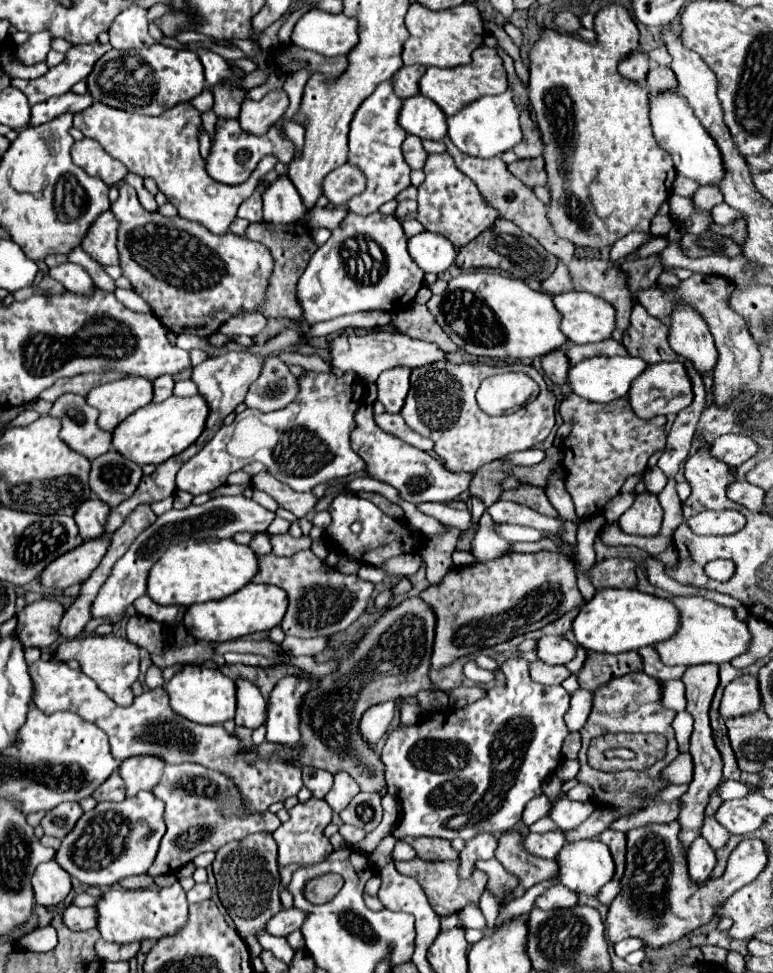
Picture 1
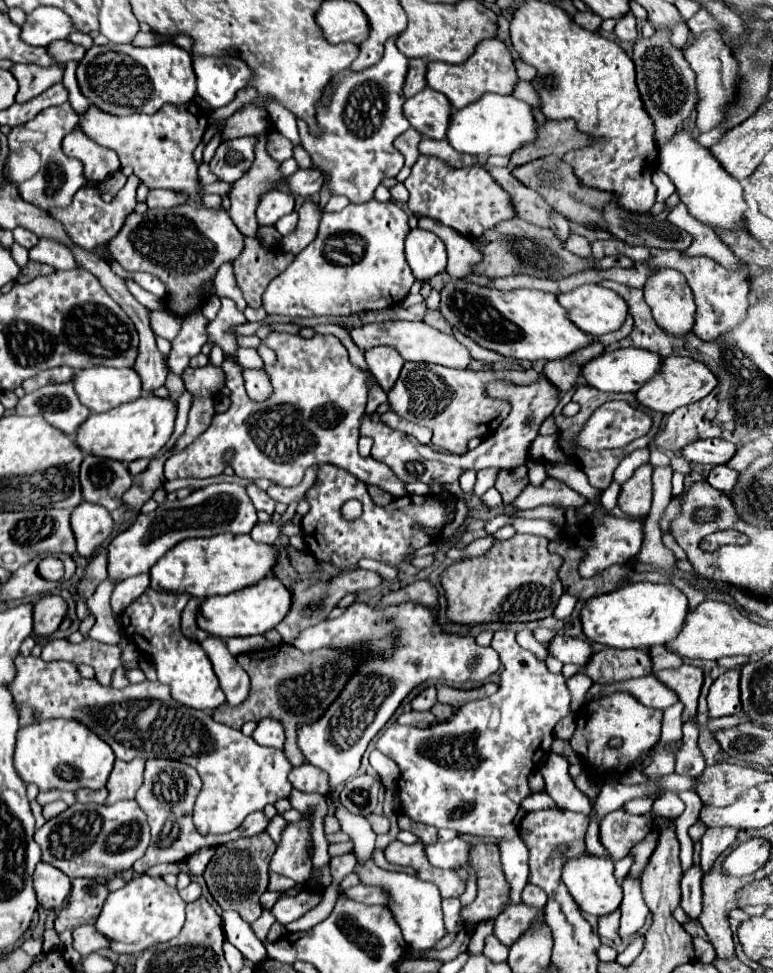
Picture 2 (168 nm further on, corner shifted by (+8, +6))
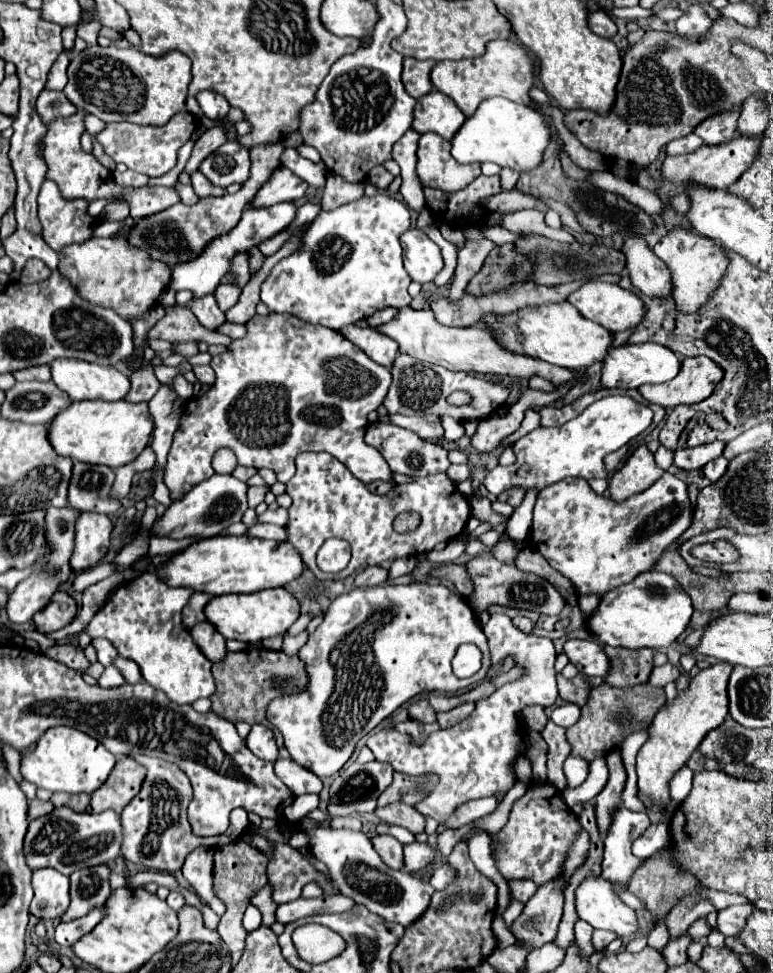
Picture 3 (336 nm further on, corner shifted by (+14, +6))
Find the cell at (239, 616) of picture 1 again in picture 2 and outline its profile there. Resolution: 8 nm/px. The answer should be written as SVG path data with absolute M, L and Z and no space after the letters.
M268 576L256 586L248 586L244 590L236 590L226 596L206 598L196 614L196 622L204 632L218 638L256 636L276 628L276 624L288 614L288 608L290 608L290 590L276 576Z

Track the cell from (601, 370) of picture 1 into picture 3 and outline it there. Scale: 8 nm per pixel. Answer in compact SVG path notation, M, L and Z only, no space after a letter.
M626 344L610 352L610 358L602 368L602 384L606 388L638 388L642 384L662 384L672 380L680 372L680 362L682 358L662 344Z

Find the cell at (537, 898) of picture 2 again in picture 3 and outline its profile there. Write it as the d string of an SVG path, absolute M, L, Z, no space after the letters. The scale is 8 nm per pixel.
M510 880L508 884L510 884L510 894L522 904L528 902L534 896L534 892L538 890L538 886L532 880Z

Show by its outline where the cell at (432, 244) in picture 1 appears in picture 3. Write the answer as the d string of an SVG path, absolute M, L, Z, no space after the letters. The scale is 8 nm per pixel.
M410 228L402 234L404 268L414 282L432 282L444 268L440 248L418 228Z

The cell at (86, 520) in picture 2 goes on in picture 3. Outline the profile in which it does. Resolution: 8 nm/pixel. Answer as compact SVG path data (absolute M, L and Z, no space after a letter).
M82 512L76 526L76 548L70 558L70 566L74 572L84 572L96 566L110 548L114 524L106 514Z

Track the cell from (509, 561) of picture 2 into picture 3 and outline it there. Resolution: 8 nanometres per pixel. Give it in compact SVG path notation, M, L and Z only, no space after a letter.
M480 554L480 556L472 558L466 564L466 568L468 568L468 574L474 582L474 592L468 598L468 602L476 612L486 610L492 604L500 604L500 606L512 606L512 608L520 608L520 610L534 610L534 612L540 612L540 614L552 614L554 616L554 614L560 614L560 610L566 606L564 598L556 592L556 588L548 580L544 580L540 576L534 576L534 574L520 572L516 568L516 564L498 562L490 554Z

